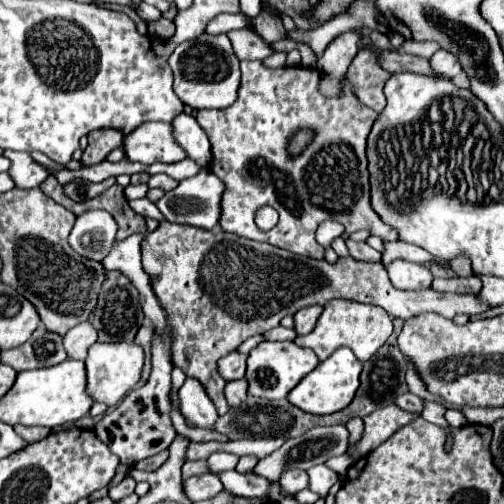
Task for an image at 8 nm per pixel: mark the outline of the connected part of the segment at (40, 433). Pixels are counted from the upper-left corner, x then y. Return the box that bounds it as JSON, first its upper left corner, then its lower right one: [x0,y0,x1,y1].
[15,426,49,442]

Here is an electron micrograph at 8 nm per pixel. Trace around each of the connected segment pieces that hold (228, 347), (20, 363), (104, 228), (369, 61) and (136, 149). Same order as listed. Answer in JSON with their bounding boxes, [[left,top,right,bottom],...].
[[141,222,489,416],[1,326,67,372],[67,210,117,262],[347,50,389,112],[123,122,185,164]]

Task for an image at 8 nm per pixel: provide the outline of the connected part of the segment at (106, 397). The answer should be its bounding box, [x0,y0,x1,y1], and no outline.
[85,342,143,406]

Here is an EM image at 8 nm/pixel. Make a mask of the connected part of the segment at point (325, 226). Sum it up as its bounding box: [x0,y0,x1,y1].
[317,220,345,246]

